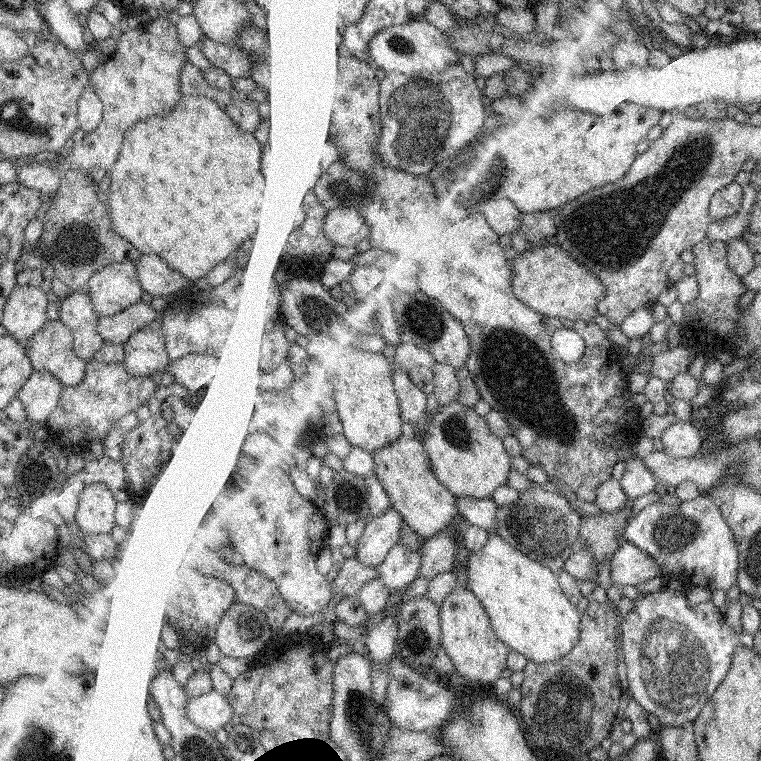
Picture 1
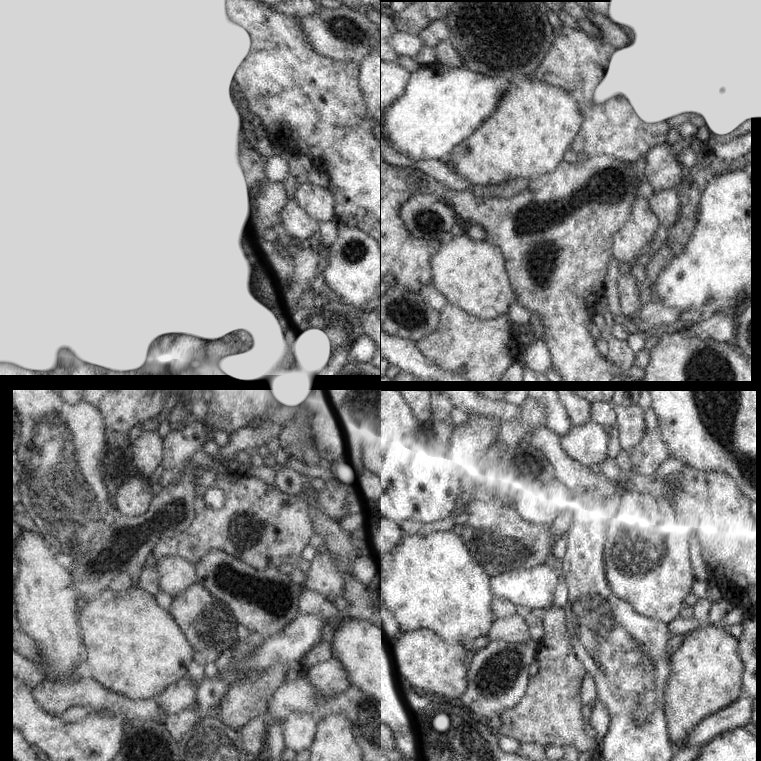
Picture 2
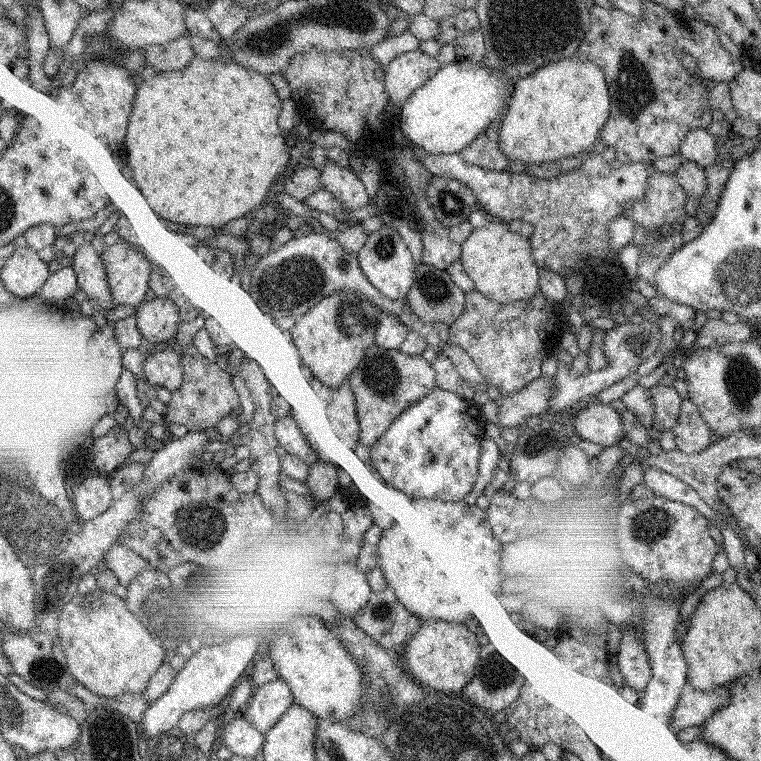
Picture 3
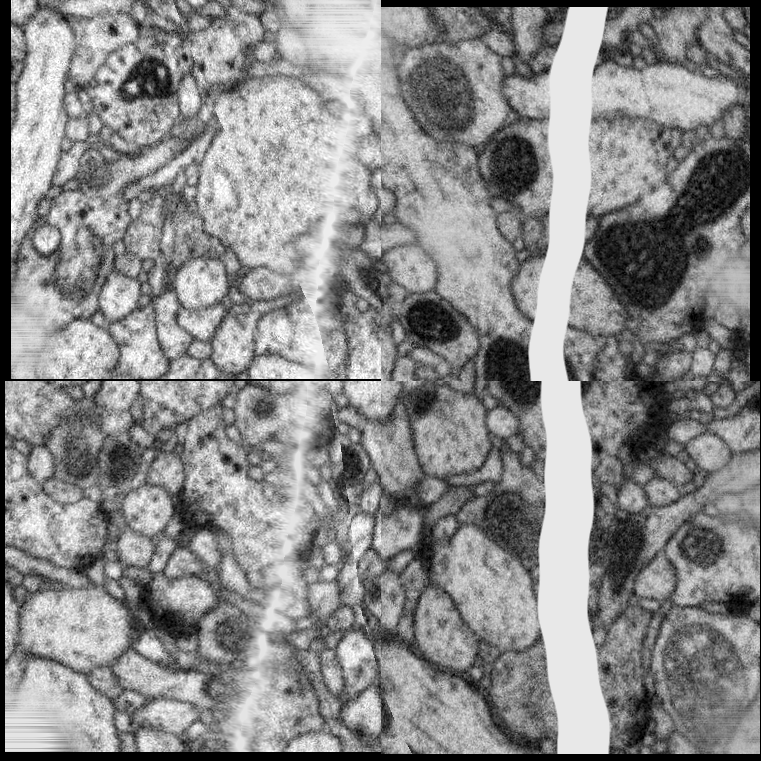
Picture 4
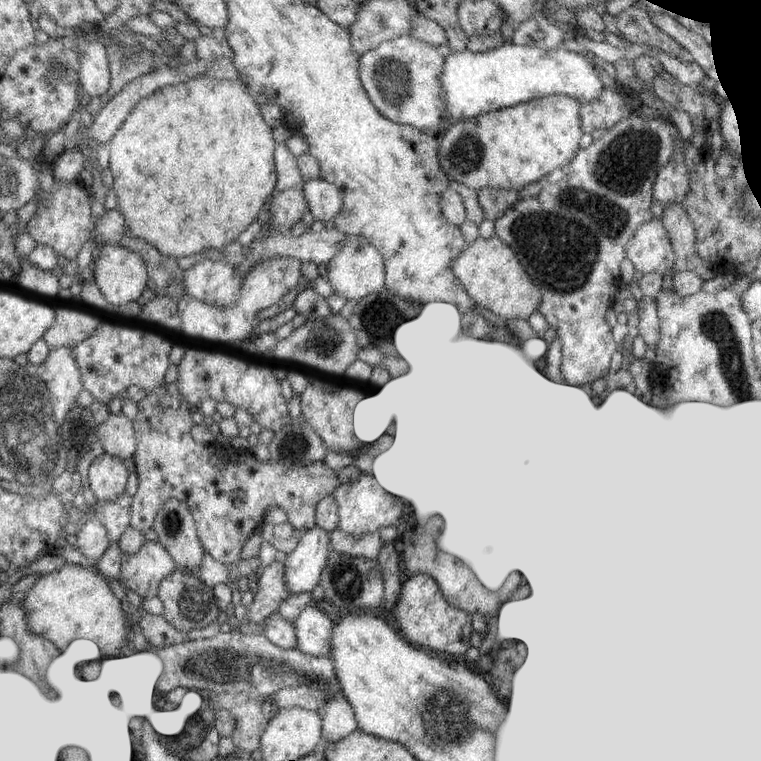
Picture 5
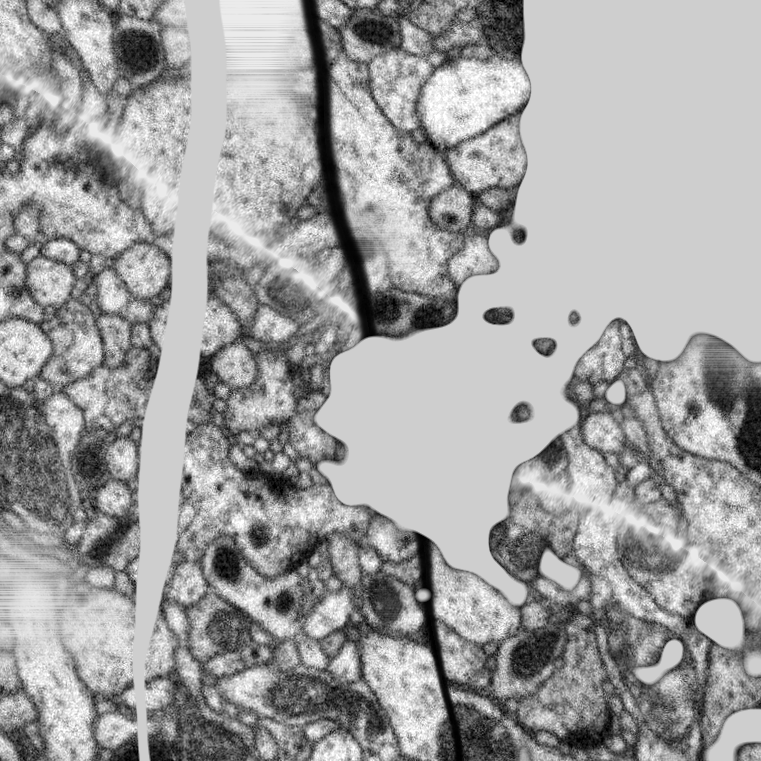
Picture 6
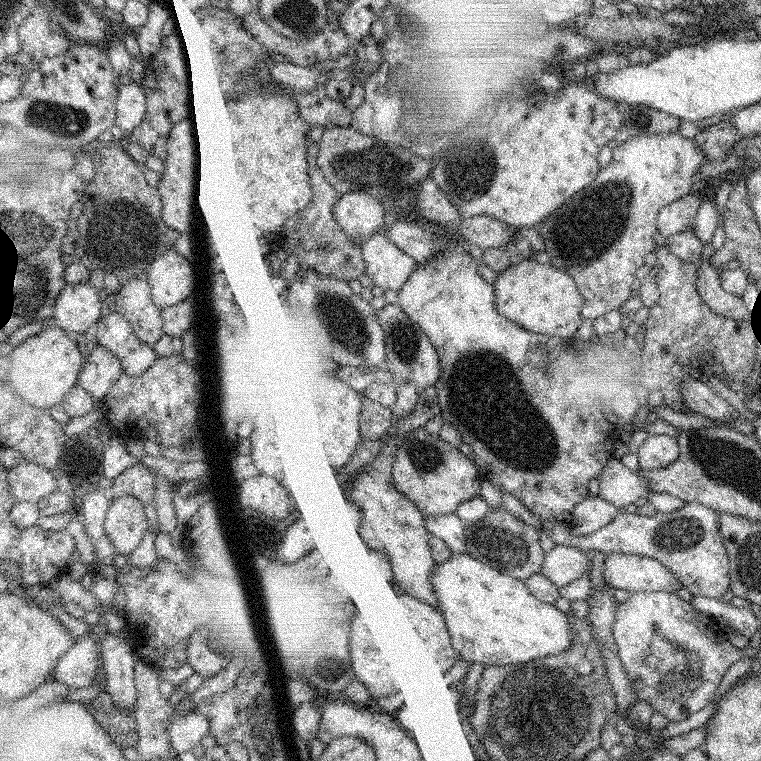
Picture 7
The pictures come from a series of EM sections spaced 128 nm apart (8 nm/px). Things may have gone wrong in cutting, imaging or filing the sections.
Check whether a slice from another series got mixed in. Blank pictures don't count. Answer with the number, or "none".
none

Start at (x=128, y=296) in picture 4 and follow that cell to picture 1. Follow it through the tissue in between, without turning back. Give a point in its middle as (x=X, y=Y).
(x=25, y=312)

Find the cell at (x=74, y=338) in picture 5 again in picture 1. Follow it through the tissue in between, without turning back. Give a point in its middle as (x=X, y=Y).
(x=50, y=349)

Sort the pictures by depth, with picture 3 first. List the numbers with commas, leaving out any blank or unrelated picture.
3, 2, 6, 5, 4, 1, 7

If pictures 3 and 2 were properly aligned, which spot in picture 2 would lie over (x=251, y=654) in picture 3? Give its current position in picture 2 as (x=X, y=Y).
(x=296, y=645)

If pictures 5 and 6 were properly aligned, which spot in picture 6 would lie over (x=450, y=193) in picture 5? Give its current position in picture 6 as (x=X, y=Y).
(x=453, y=201)

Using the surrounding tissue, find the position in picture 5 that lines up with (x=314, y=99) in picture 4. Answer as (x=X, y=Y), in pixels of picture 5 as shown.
(x=250, y=100)

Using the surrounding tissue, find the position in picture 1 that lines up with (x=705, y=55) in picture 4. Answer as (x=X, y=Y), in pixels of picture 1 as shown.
(x=658, y=50)

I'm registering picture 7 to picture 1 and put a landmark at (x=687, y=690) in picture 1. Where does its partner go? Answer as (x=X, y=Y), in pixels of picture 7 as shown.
(x=691, y=695)

